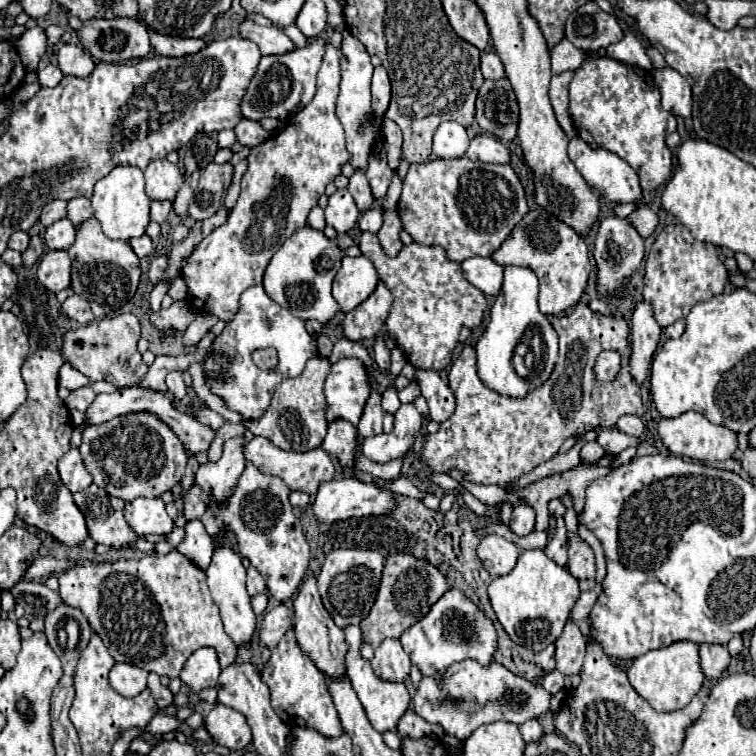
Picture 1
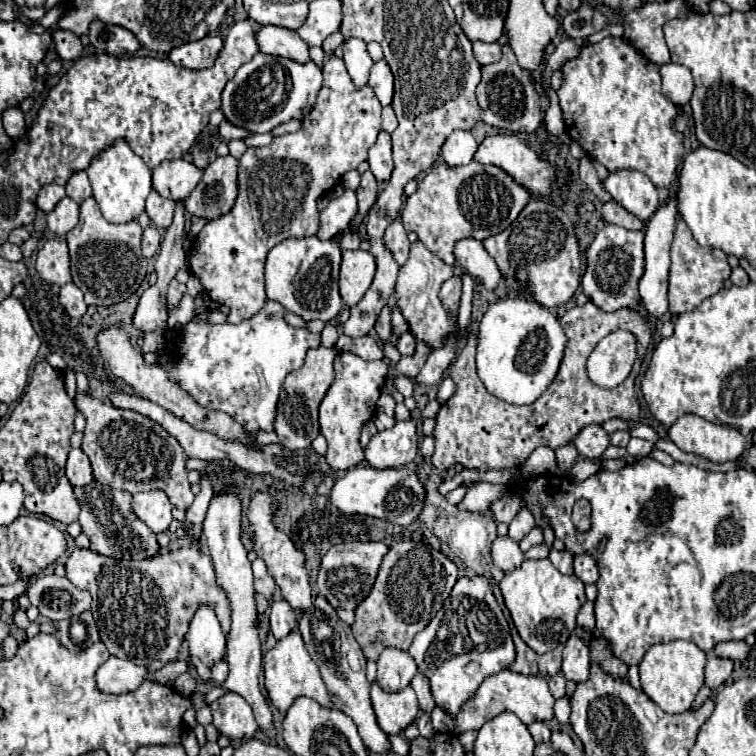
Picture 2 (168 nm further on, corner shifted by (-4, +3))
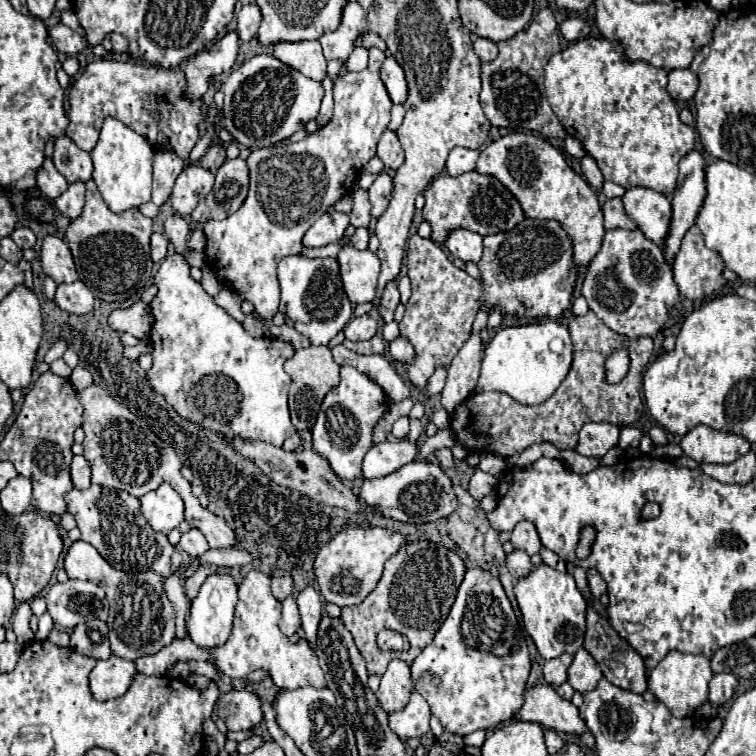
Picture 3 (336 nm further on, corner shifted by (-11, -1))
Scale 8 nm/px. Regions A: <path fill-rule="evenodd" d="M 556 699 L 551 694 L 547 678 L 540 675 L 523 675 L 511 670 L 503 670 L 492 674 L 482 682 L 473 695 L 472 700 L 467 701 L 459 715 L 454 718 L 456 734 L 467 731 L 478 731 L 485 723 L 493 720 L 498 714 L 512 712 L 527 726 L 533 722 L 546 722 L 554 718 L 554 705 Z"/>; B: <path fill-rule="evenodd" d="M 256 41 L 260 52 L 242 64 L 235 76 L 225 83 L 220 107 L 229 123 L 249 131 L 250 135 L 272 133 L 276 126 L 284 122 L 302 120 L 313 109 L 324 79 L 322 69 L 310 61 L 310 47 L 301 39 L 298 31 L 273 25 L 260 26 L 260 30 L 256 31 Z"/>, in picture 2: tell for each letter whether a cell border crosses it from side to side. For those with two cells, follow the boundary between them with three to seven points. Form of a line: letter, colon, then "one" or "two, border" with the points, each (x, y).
A: one
B: two, border (260, 52), (287, 57), (299, 63), (310, 61)

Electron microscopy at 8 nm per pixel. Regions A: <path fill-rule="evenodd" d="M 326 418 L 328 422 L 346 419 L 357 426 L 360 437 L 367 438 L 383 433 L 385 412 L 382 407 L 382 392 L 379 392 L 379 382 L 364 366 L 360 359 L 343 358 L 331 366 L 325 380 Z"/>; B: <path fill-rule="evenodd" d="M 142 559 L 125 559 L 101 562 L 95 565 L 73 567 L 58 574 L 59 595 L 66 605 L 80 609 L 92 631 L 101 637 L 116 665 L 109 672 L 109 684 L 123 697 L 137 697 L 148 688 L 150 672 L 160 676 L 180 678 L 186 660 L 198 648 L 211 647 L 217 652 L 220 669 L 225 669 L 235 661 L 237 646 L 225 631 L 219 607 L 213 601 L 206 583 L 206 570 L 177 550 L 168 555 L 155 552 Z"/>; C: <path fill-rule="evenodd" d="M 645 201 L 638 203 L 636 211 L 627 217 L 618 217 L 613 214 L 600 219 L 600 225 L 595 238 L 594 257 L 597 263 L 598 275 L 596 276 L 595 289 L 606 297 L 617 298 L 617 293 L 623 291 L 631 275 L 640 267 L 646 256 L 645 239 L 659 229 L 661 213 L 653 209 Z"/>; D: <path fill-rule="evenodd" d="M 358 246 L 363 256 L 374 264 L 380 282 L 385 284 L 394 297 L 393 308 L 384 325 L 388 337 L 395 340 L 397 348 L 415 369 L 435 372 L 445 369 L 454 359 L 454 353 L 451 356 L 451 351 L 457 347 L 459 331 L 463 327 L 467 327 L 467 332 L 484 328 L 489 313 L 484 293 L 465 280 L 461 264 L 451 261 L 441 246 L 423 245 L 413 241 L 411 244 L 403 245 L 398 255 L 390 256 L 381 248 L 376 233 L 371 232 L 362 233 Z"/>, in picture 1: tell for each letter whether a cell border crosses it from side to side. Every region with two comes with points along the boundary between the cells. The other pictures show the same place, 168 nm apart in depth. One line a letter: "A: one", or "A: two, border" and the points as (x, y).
A: two, border (365, 367), (368, 397), (364, 403), (357, 425)
B: two, border (116, 663), (129, 662), (149, 672)
C: two, border (627, 217), (628, 221), (644, 240)
D: one

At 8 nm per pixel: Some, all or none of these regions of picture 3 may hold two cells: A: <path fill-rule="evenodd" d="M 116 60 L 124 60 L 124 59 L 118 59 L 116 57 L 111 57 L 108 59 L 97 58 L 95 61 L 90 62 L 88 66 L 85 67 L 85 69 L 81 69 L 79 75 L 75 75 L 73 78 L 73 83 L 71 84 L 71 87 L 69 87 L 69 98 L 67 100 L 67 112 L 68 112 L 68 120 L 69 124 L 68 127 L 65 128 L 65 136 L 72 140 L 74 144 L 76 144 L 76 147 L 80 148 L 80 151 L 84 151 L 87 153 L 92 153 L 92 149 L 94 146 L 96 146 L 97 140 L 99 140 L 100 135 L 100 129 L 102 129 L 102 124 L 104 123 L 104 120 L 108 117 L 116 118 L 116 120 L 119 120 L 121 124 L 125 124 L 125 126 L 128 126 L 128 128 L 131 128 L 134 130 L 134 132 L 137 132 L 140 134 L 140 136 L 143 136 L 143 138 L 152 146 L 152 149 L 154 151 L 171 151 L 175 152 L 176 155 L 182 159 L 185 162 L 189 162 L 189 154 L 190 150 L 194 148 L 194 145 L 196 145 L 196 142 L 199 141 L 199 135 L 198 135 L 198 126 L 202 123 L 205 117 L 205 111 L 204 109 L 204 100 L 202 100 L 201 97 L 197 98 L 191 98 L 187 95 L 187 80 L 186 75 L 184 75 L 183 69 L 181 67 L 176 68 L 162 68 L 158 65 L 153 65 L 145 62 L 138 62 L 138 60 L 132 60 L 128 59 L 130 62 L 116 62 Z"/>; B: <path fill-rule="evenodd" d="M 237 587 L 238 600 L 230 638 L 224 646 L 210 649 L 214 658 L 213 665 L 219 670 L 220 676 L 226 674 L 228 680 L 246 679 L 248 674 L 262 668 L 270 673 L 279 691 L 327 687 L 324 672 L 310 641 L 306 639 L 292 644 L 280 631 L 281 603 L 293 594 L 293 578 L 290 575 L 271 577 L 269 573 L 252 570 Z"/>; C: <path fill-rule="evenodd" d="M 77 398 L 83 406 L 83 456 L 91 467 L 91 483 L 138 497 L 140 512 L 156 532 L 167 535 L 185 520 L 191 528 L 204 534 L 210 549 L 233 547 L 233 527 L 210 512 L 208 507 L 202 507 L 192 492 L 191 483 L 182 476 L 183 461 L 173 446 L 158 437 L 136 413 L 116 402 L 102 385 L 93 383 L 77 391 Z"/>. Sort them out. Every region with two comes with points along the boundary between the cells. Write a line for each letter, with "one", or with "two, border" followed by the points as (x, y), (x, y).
A: one
B: two, border (271, 577), (269, 581), (271, 594), (280, 603)
C: two, border (139, 498), (161, 483), (167, 483), (183, 502), (184, 519)

